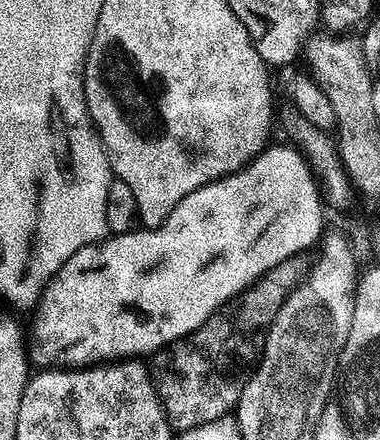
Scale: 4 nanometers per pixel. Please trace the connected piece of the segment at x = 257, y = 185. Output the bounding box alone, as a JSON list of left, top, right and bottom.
[30,144,325,371]

